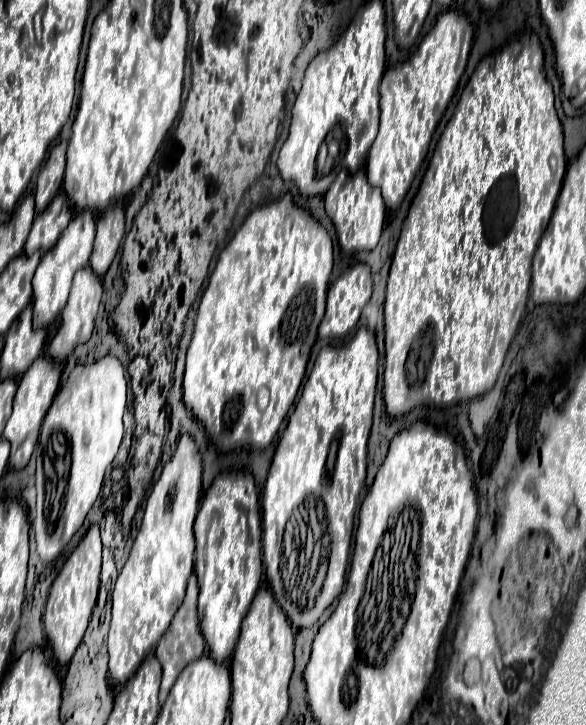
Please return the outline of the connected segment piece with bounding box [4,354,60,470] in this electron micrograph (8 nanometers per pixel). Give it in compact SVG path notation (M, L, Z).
M46 354L38 356L38 360L34 360L34 364L28 368L26 376L20 378L18 392L14 398L14 412L8 418L8 424L4 428L4 438L12 444L12 452L10 452L10 460L8 460L10 468L22 470L28 464L28 460L38 444L38 432L40 432L42 420L56 396L58 384L60 384L60 364L50 360Z

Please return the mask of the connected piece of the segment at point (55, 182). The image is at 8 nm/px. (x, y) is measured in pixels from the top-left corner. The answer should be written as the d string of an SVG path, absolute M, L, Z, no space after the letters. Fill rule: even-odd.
M58 144L50 150L48 160L44 162L38 180L36 180L36 212L42 214L50 200L60 192L62 178L66 168L66 144Z

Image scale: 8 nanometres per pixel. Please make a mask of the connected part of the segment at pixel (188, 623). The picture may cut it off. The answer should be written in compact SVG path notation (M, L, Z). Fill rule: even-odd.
M192 574L190 582L188 582L188 590L186 590L186 598L182 602L182 606L178 608L170 630L162 636L162 640L158 642L156 648L156 658L162 664L162 686L160 686L160 704L164 704L172 684L176 682L178 674L182 672L182 668L186 668L186 664L190 664L192 660L198 660L198 656L204 654L204 638L198 626L198 616L196 616L196 598L198 598L198 586L196 586L196 576Z

